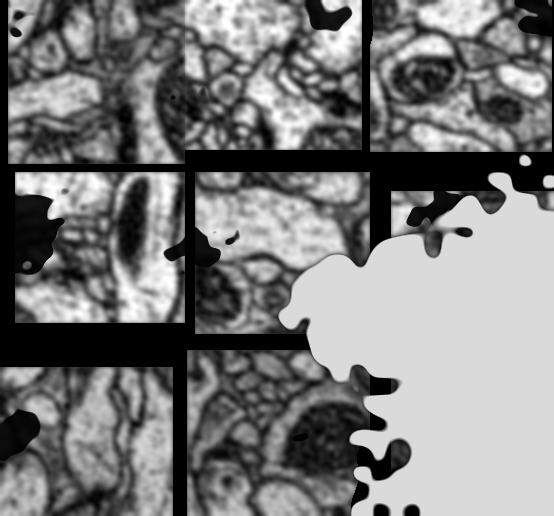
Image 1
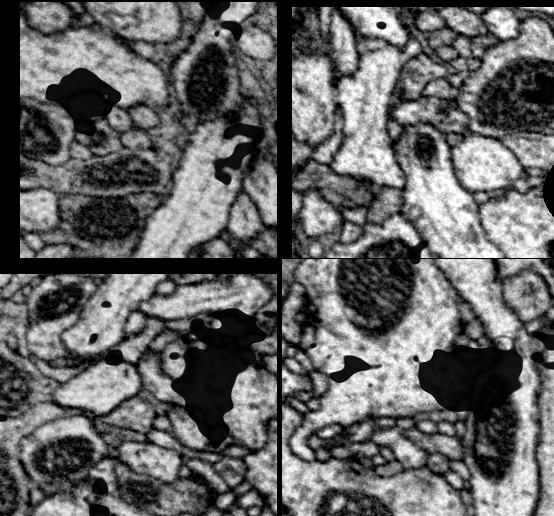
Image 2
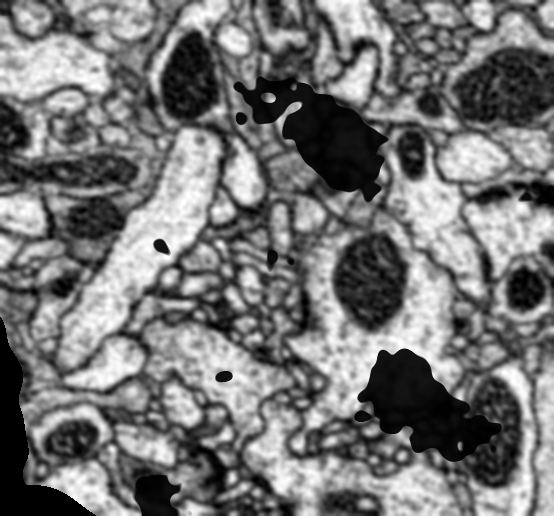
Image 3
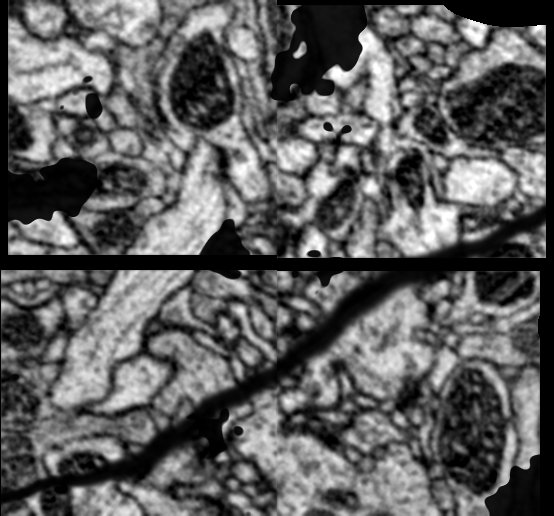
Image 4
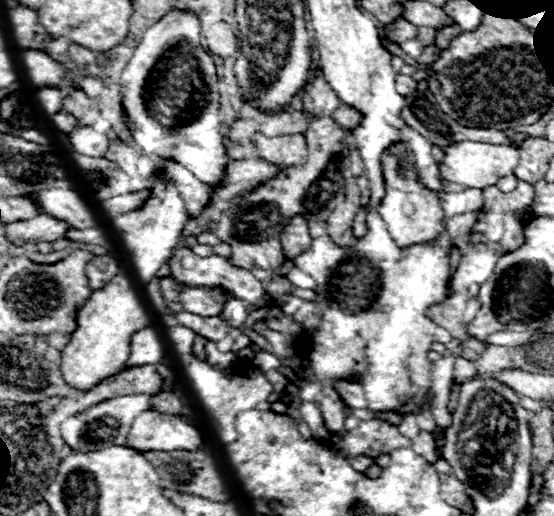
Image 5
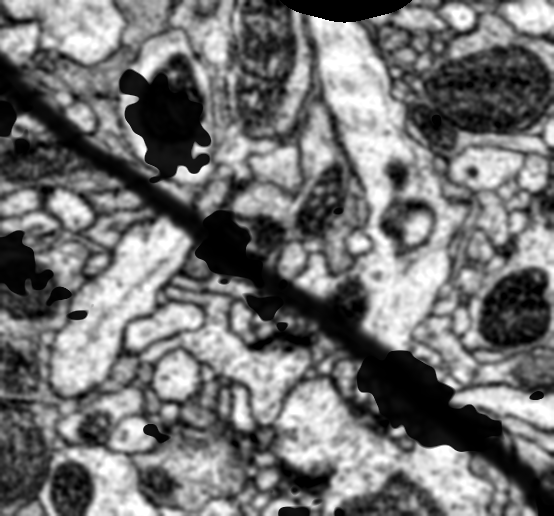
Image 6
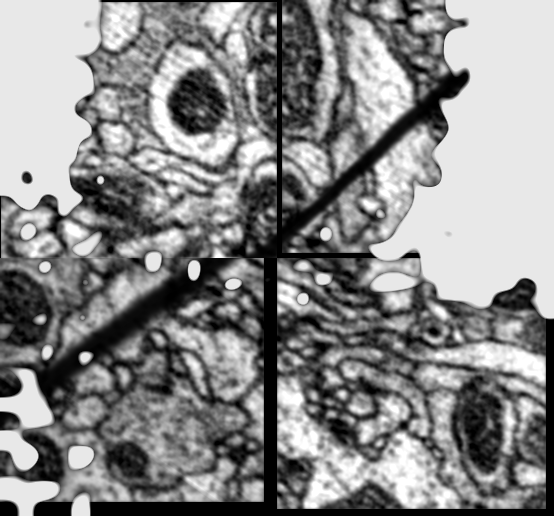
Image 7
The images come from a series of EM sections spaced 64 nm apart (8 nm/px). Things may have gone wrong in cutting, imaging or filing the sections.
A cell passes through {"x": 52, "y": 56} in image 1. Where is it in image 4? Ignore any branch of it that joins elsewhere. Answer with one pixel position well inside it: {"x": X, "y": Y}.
{"x": 237, "y": 208}

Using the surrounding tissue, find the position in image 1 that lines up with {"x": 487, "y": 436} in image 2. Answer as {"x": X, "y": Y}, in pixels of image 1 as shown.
{"x": 128, "y": 242}

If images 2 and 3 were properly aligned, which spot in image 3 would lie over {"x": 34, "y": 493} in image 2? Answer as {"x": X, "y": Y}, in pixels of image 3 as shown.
{"x": 34, "y": 477}

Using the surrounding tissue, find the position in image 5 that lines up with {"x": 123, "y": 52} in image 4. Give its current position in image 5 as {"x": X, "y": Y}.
{"x": 94, "y": 56}

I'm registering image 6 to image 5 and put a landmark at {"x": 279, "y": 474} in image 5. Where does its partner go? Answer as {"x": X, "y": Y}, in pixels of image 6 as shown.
{"x": 317, "y": 449}

